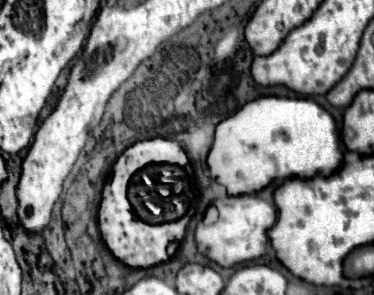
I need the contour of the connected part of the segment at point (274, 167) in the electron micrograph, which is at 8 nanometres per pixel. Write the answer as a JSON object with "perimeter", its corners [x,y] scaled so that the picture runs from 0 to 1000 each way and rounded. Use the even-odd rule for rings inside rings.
{"perimeter":[[[690,329],[658,349],[620,397],[578,424],[572,492],[556,519],[551,553],[561,573],[561,600],[583,627],[604,634],[610,661],[652,661],[652,654],[684,654],[727,620],[749,620],[775,600],[829,607],[850,586],[877,600],[909,566],[914,519],[904,505],[898,417],[888,390],[872,369],[861,369],[845,342],[818,329]]]}

